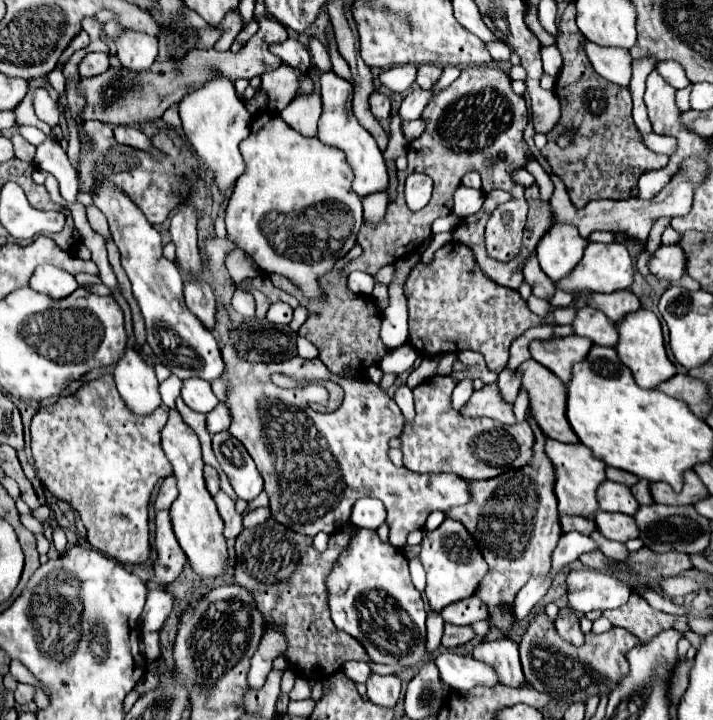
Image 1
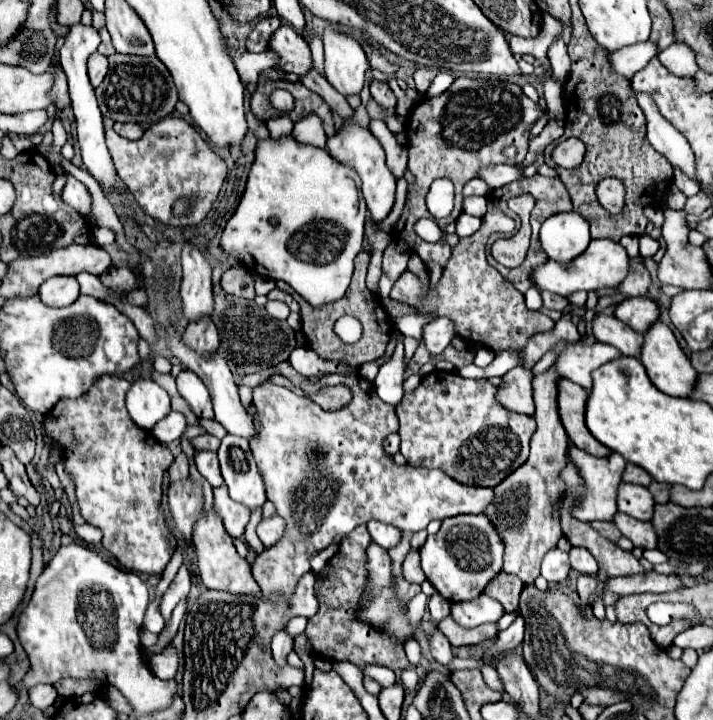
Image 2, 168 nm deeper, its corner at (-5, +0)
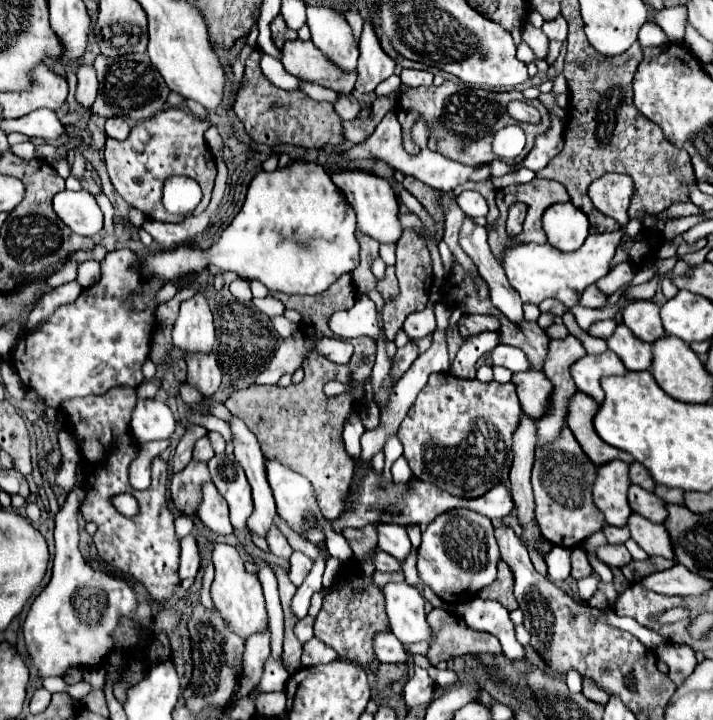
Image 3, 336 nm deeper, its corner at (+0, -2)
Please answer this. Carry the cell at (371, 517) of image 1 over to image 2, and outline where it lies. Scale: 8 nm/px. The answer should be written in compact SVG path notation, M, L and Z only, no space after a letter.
M369 520L367 528L369 528L369 534L371 534L373 542L377 542L379 546L383 546L387 550L393 548L401 540L399 530L395 526L391 526L391 524L383 524L379 520Z

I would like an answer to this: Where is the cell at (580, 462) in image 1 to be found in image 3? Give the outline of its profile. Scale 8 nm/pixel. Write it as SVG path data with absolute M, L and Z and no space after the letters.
M612 460L606 466L598 468L598 476L594 482L594 502L602 510L606 524L626 526L632 514L628 506L628 464L622 460Z

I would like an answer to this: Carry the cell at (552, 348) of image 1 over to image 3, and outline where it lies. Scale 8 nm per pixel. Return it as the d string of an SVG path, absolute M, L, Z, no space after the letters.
M606 350L598 356L584 356L576 364L572 364L572 378L580 392L592 396L598 404L604 402L604 390L600 386L600 378L604 376L624 376L628 370L622 360Z

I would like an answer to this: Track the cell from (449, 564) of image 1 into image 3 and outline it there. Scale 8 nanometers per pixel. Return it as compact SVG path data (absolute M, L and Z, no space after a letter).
M454 508L424 528L418 548L418 578L444 602L458 604L474 598L480 588L494 582L498 560L500 552L492 522L468 508Z

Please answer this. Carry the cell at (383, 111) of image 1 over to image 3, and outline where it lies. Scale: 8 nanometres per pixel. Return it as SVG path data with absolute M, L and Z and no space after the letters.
M364 20L364 30L360 36L360 58L358 58L358 80L356 94L372 92L382 80L394 74L394 60L382 50L374 26L370 20Z

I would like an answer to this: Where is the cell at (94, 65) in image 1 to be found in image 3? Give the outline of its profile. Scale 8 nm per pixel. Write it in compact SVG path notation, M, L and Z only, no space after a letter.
M82 64L78 70L78 88L76 88L76 102L82 108L90 108L98 94L98 80L94 74L94 66Z

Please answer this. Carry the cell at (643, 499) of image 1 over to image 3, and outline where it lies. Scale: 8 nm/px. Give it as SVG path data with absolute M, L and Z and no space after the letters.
M658 484L654 494L658 494L658 498L662 498L668 504L684 504L684 490L678 490L678 488L668 488Z

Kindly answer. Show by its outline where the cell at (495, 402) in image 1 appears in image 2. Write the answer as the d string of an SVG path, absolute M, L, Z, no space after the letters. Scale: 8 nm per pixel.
M523 368L509 370L499 384L495 400L507 408L509 412L519 412L525 416L533 416L533 400L531 400L531 372L523 372Z

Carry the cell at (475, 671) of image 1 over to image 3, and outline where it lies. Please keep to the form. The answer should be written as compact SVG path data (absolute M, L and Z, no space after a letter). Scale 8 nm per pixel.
M388 582L382 588L392 634L404 644L430 640L430 626L424 612L424 596L406 582Z

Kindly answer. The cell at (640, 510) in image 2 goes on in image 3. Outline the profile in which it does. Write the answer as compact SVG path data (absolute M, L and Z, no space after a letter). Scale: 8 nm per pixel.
M632 484L628 490L628 502L630 502L632 512L642 514L644 518L648 518L652 522L664 522L668 516L666 502L636 484Z

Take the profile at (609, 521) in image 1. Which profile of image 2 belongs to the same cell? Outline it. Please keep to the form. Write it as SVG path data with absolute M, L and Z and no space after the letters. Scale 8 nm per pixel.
M617 512L613 516L613 524L617 526L617 530L629 538L635 546L645 548L655 548L655 530L651 526L651 522L643 522L643 520L635 520L623 512Z

